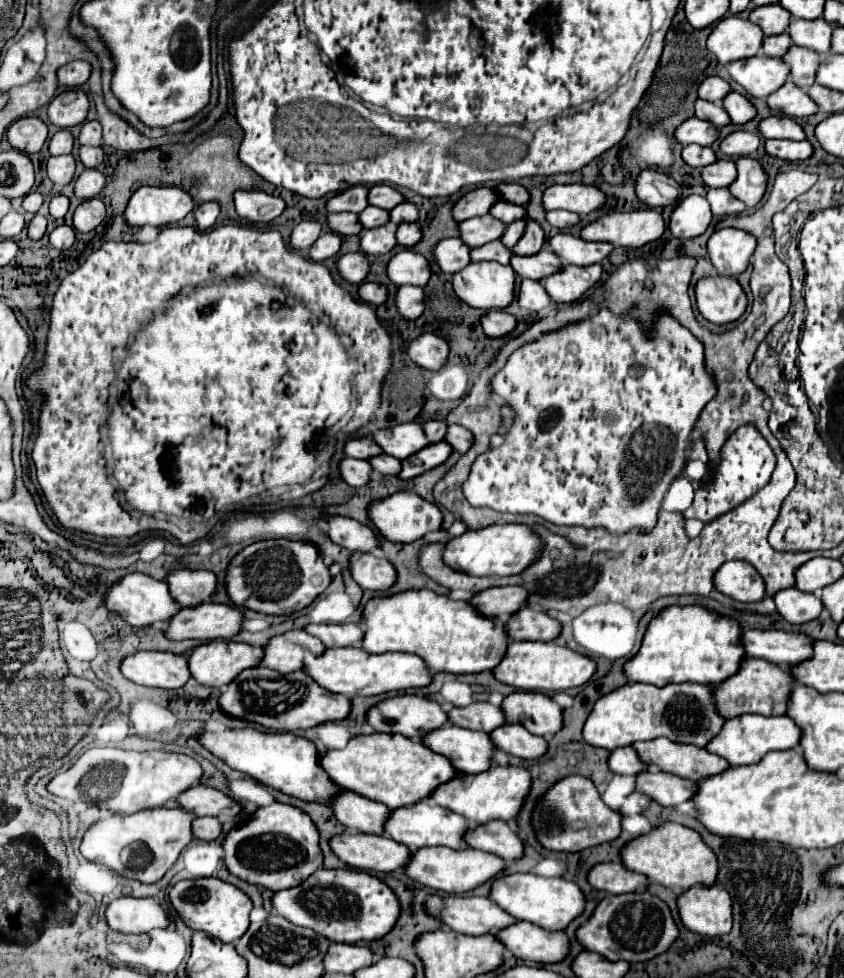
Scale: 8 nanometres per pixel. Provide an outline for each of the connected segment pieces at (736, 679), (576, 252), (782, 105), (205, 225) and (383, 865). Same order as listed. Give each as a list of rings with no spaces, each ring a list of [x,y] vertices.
[[[746,657],[736,675],[732,675],[730,679],[726,679],[714,687],[714,697],[716,697],[718,711],[726,719],[732,719],[732,717],[744,715],[744,713],[784,715],[792,687],[794,687],[794,677],[792,677],[790,669],[784,669],[784,667],[770,663],[770,661],[764,661],[764,659]]]
[[[558,233],[550,239],[548,249],[552,249],[566,265],[588,267],[606,259],[614,245],[612,243],[590,243],[582,237],[574,237],[570,233]]]
[[[790,79],[766,101],[772,111],[778,111],[788,117],[810,117],[818,111],[816,103],[804,91],[800,91],[800,87],[796,87]]]
[[[212,201],[210,203],[202,203],[202,205],[198,205],[194,209],[194,217],[196,217],[196,223],[198,223],[200,231],[210,229],[216,223],[218,215],[220,215],[220,205],[212,203]]]
[[[342,833],[330,841],[334,853],[350,867],[376,873],[392,873],[404,869],[412,851],[402,843],[396,843],[384,835],[364,835],[364,833]]]

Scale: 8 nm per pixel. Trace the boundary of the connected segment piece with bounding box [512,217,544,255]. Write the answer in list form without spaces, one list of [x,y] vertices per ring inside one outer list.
[[[528,217],[524,219],[526,221],[526,233],[524,237],[516,243],[516,247],[512,249],[516,255],[536,255],[536,251],[542,249],[542,243],[544,243],[544,231],[538,223],[530,221]]]

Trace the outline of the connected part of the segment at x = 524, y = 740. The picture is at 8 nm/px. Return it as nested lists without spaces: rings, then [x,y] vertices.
[[[502,725],[490,733],[496,747],[520,757],[520,759],[540,759],[548,751],[548,741],[544,737],[528,733],[522,725]]]

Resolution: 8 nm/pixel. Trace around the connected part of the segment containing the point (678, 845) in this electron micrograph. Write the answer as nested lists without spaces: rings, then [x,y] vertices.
[[[664,823],[656,829],[652,829],[648,835],[642,835],[628,843],[622,849],[622,859],[624,865],[636,873],[646,875],[650,881],[660,883],[664,887],[678,887],[682,891],[694,887],[694,885],[704,885],[712,887],[716,883],[718,875],[718,861],[716,853],[702,841],[700,833],[694,829],[688,829],[678,823]]]

